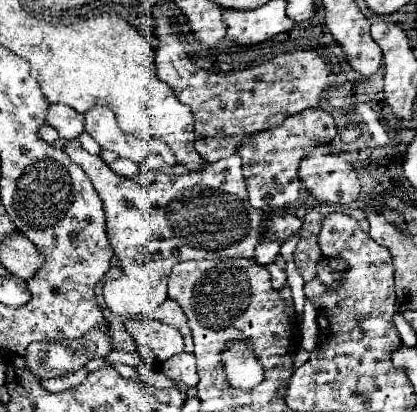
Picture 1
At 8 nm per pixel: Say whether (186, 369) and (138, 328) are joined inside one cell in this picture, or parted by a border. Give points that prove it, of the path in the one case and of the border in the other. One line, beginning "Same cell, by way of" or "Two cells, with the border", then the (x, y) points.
Two cells, with the border (161, 366), (161, 364), (164, 363), (164, 361), (167, 361), (170, 357), (173, 357), (178, 353), (184, 352)

